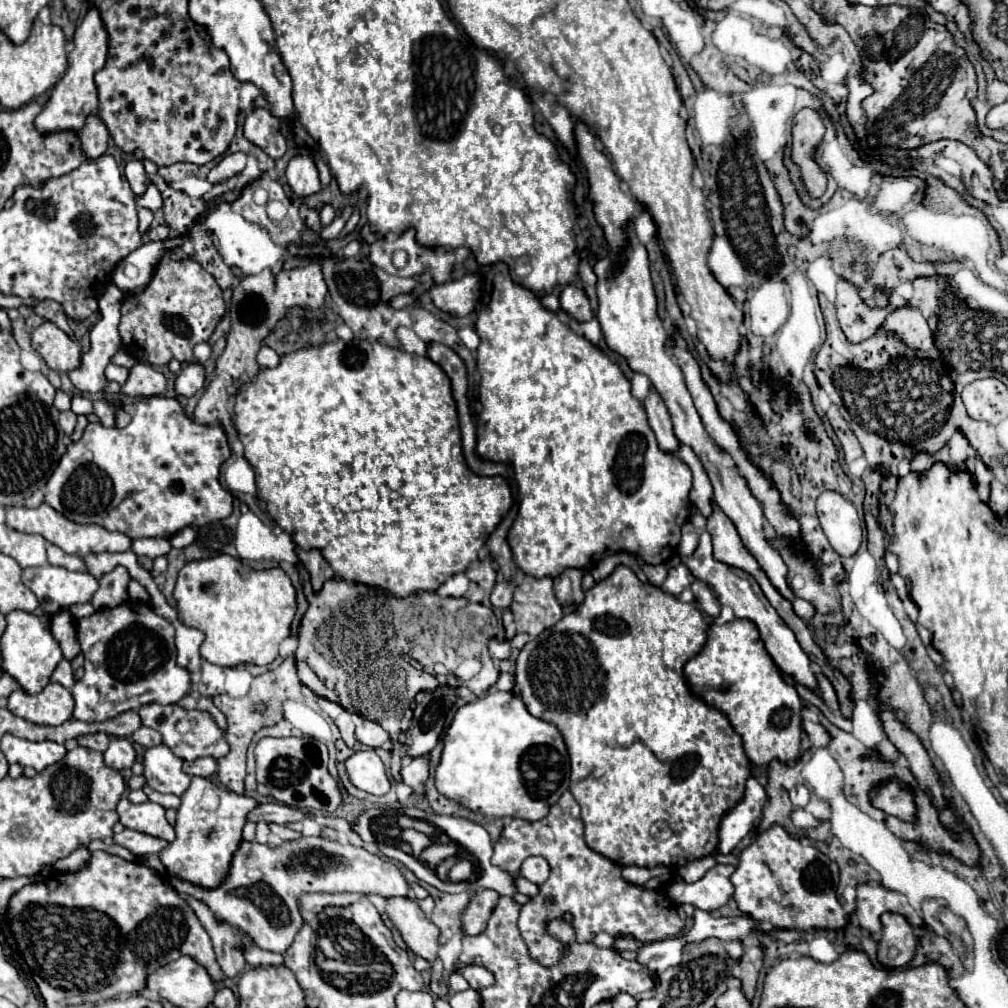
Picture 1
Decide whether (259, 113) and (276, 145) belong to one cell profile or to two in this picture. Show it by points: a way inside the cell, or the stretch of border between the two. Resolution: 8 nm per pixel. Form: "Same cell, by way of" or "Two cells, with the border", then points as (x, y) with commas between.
Same cell, by way of (273, 135)

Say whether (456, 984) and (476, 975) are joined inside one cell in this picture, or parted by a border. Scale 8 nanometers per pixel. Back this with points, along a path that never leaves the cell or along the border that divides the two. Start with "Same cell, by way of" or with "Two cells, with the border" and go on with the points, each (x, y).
Two cells, with the border (468, 964), (466, 968), (464, 968), (463, 971), (461, 971), (461, 973), (464, 975), (464, 978), (468, 980), (471, 987)

